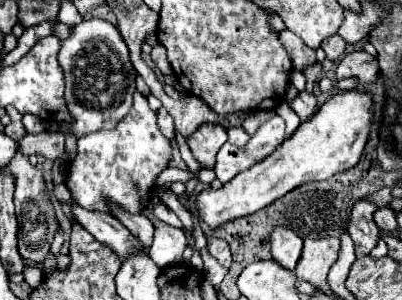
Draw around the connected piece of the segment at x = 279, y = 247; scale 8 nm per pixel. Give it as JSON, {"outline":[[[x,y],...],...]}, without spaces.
{"outline":[[[276,227],[270,243],[272,243],[274,261],[280,263],[284,269],[294,271],[302,253],[302,239],[292,229]]]}

